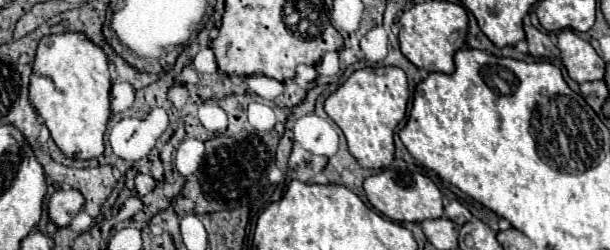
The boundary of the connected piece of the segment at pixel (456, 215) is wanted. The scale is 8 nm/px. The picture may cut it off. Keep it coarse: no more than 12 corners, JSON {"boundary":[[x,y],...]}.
{"boundary":[[456,200],[444,208],[444,216],[466,224],[472,214]]}

